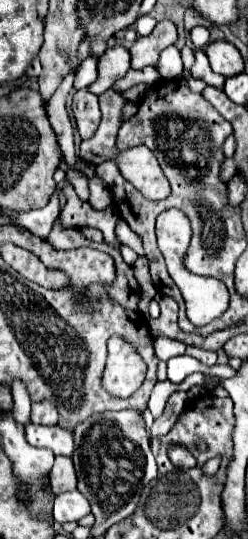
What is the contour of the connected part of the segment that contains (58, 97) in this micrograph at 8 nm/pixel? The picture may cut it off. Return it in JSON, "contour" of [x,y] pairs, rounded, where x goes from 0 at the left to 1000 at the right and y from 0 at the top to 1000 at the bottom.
{"contour":[[[278,135],[254,147],[238,165],[190,187],[190,213],[198,213],[198,224],[222,239],[222,247],[230,247],[230,258],[246,265],[246,280],[262,288],[270,306],[302,306],[302,299],[310,299],[302,273],[294,273],[294,239],[286,239],[286,224],[278,224],[278,213],[262,202],[262,187],[270,187],[270,176],[286,165],[294,165],[294,135]]]}

